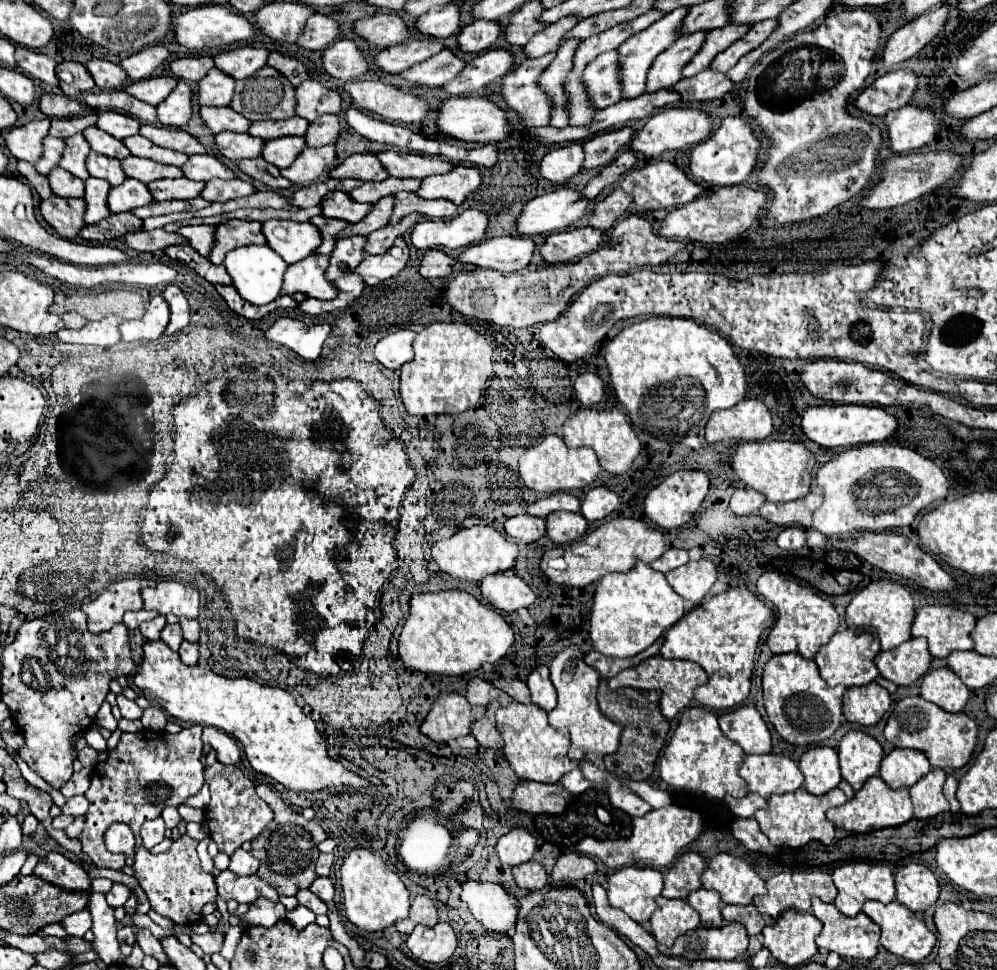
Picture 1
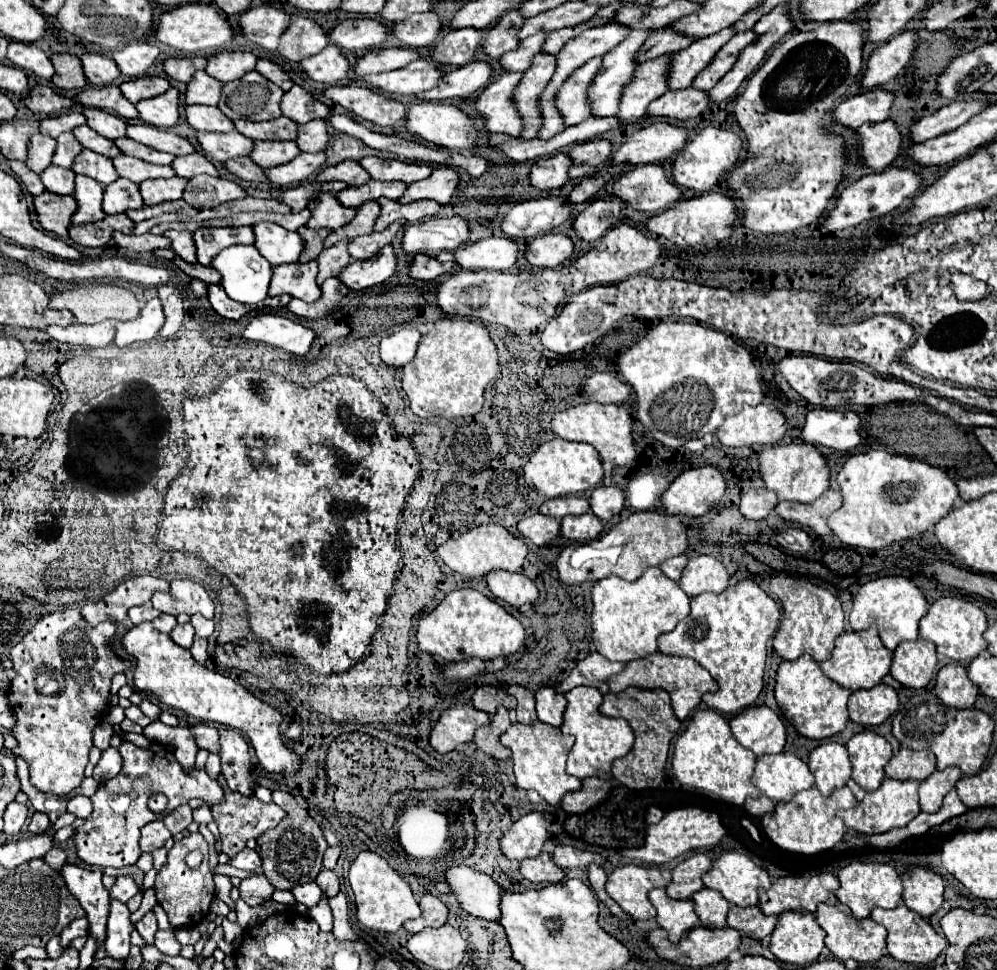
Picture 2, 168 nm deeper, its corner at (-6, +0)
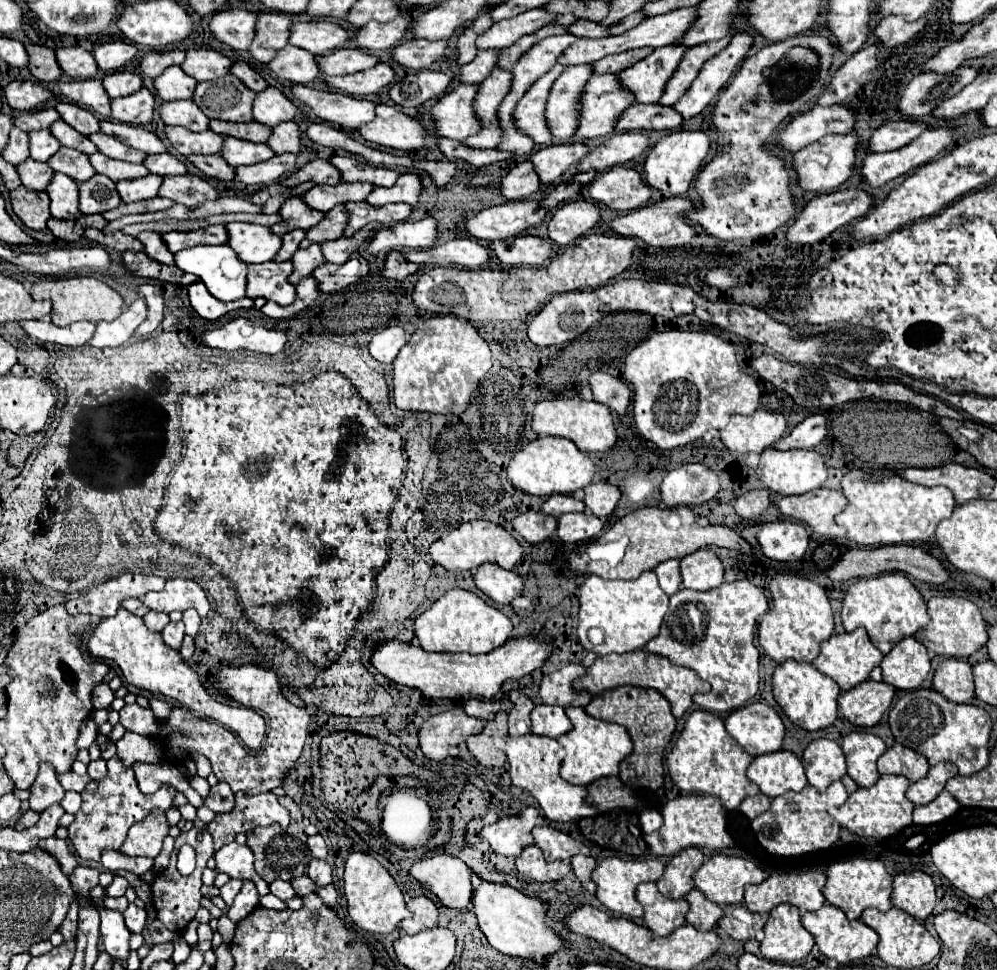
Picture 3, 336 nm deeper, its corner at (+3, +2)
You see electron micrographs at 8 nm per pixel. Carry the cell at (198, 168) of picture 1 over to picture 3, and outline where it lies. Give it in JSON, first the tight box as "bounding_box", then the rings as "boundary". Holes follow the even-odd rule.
{"bounding_box":[146,153,186,177],"boundary":[[[160,153],[160,155],[148,155],[146,157],[146,169],[154,175],[166,177],[166,175],[184,175],[186,173],[186,165],[182,161],[178,161],[176,157],[172,157],[170,153]]]}

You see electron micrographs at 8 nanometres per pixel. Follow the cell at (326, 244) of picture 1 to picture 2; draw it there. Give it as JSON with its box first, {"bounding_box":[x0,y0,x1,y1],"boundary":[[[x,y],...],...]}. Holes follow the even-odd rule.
{"bounding_box":[297,227,331,263],"boundary":[[[299,227],[297,233],[305,239],[305,251],[301,253],[299,261],[307,263],[319,257],[319,253],[323,251],[323,239],[331,233],[331,231],[323,231],[323,229],[309,229],[309,227]]]}

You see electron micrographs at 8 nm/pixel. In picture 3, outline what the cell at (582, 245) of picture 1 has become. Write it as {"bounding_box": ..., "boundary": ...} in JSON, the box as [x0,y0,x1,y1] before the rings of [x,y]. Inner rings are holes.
{"bounding_box":[492,235,552,267],"boundary":[[[520,235],[512,241],[496,241],[492,243],[492,249],[504,267],[540,267],[552,253],[548,239],[530,235]]]}

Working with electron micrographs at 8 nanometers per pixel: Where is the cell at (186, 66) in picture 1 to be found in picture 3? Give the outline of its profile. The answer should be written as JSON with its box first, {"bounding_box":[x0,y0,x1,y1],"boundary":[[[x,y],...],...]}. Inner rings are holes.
{"bounding_box":[140,53,172,77],"boundary":[[[146,53],[142,59],[140,59],[140,69],[146,77],[158,77],[166,67],[172,65],[172,57],[170,53]]]}

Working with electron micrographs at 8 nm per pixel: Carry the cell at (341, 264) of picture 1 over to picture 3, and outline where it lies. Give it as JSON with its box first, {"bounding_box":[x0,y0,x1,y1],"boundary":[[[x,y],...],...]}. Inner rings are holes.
{"bounding_box":[290,245,324,283],"boundary":[[[310,245],[308,249],[298,249],[290,259],[294,265],[294,273],[290,273],[290,283],[298,283],[302,277],[312,275],[312,271],[324,263],[320,245]]]}

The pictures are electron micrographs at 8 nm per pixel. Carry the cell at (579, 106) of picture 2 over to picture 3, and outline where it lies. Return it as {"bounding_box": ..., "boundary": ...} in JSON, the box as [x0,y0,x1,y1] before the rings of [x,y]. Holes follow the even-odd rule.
{"bounding_box":[514,65,564,147],"boundary":[[[554,65],[546,75],[542,75],[538,81],[530,85],[530,89],[524,93],[524,97],[514,107],[514,123],[518,131],[532,137],[532,141],[540,147],[548,147],[554,137],[550,135],[544,119],[544,105],[548,99],[550,85],[556,81],[556,77],[562,73],[564,65]]]}

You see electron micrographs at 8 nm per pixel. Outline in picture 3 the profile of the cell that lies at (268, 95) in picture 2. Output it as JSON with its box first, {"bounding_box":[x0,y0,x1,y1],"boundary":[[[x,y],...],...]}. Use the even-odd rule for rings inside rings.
{"bounding_box":[194,75,254,121],"boundary":[[[234,75],[220,77],[218,81],[196,83],[194,103],[206,113],[208,119],[222,121],[252,121],[254,91],[242,85]]]}

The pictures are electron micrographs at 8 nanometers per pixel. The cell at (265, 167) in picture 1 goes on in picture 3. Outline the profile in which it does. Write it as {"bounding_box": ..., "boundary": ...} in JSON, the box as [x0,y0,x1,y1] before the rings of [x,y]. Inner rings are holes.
{"bounding_box":[186,155,234,181],"boundary":[[[190,155],[186,159],[190,163],[194,163],[196,169],[202,171],[206,177],[212,177],[218,181],[232,181],[234,179],[234,167],[230,167],[220,155]]]}

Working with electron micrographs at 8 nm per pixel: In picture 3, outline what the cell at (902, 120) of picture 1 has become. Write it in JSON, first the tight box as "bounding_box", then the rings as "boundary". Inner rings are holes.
{"bounding_box":[792,133,858,193],"boundary":[[[854,133],[848,135],[828,135],[822,141],[808,145],[794,153],[792,167],[798,173],[798,185],[810,193],[828,193],[842,185],[854,173],[854,159],[856,159],[856,145],[858,137]]]}

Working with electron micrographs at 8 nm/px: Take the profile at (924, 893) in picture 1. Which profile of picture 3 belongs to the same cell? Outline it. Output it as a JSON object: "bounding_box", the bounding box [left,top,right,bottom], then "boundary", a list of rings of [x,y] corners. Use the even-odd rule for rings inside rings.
{"bounding_box":[892,871,936,921],"boundary":[[[922,871],[900,873],[894,877],[894,891],[892,891],[892,905],[914,915],[918,921],[924,921],[932,915],[936,903],[934,881],[930,875]]]}

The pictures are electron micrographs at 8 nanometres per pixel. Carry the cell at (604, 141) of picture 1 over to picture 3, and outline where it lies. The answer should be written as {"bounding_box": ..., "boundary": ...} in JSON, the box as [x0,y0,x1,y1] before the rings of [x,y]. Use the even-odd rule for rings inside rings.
{"bounding_box":[528,143,588,185],"boundary":[[[564,143],[564,145],[548,145],[544,149],[538,149],[528,159],[534,165],[534,171],[538,173],[540,181],[548,185],[560,179],[564,171],[572,169],[586,153],[588,147],[582,143]]]}

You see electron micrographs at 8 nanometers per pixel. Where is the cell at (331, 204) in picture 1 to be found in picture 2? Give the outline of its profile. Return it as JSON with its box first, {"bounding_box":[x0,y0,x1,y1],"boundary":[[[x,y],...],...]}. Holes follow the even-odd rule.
{"bounding_box":[307,193,355,229],"boundary":[[[319,193],[311,203],[311,219],[307,221],[307,227],[311,229],[339,229],[343,223],[351,221],[355,217],[355,207],[343,207],[333,193]]]}

